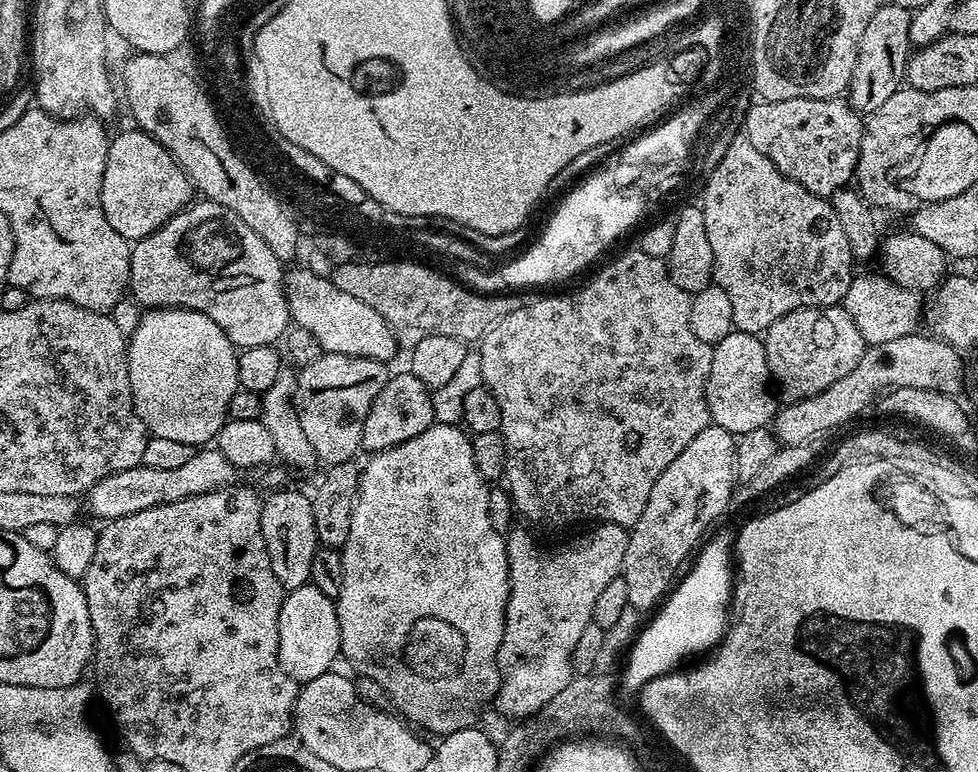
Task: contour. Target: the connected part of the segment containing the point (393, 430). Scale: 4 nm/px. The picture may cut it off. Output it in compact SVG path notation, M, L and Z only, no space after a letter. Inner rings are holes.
M410 370L389 375L386 386L382 386L378 398L374 398L374 406L370 406L370 414L366 414L366 422L362 422L361 449L365 453L390 450L402 442L408 442L422 430L426 430L435 421L433 393Z

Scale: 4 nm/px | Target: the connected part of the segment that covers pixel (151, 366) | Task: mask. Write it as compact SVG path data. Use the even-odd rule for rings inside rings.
M150 308L141 315L127 342L132 401L149 433L197 446L215 441L227 417L230 398L238 391L238 349L226 338L222 326L189 308Z

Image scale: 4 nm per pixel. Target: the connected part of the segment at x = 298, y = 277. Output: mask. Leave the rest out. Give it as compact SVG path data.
M299 266L285 275L284 297L288 300L291 323L302 330L310 330L324 352L388 362L398 351L396 335L378 310L354 298L354 294L338 290L331 278L319 277L308 267Z

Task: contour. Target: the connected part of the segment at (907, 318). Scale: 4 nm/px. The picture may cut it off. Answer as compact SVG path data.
M883 273L855 275L842 301L844 312L850 314L865 345L880 345L891 339L915 335L926 316L926 298L918 291L900 287Z

